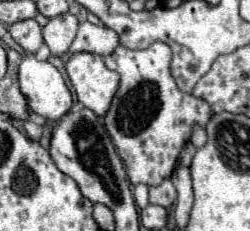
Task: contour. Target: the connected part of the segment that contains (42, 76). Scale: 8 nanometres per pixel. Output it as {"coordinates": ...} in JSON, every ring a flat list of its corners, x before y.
{"coordinates":[[24,57,20,63,20,91,30,109,48,121,60,121,72,107,72,95,58,69,36,57]]}

